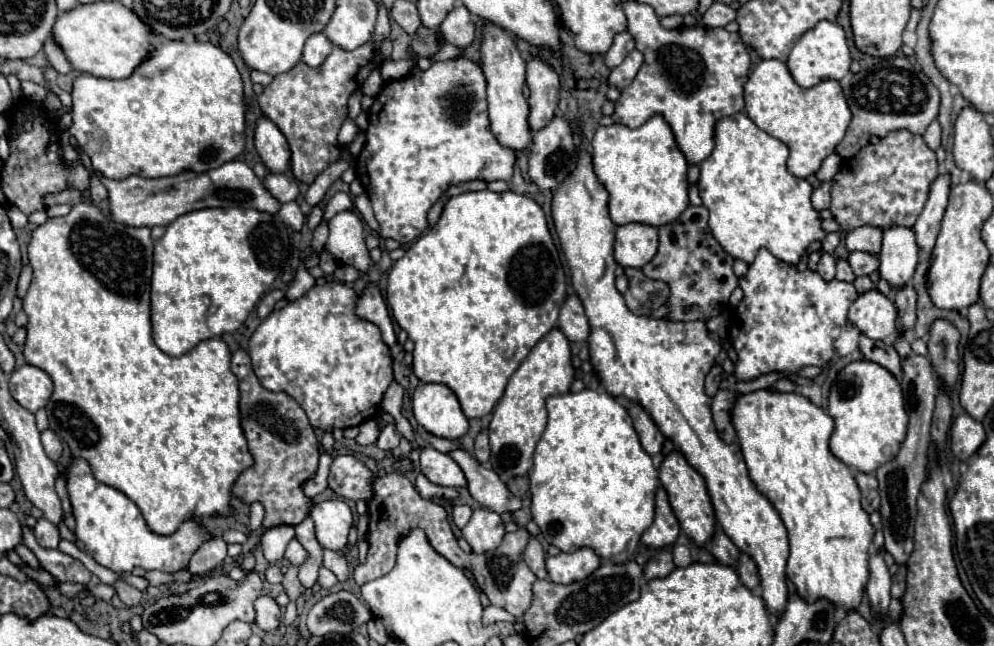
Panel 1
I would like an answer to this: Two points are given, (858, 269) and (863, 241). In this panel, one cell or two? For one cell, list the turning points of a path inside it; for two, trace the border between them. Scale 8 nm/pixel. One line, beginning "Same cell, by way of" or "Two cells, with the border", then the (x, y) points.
Two cells, with the border (850, 252), (860, 251), (878, 256)

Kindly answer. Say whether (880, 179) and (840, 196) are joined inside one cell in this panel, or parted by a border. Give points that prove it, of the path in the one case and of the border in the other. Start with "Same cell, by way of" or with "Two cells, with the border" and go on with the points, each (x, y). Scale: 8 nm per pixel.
Same cell, by way of (880, 183)

